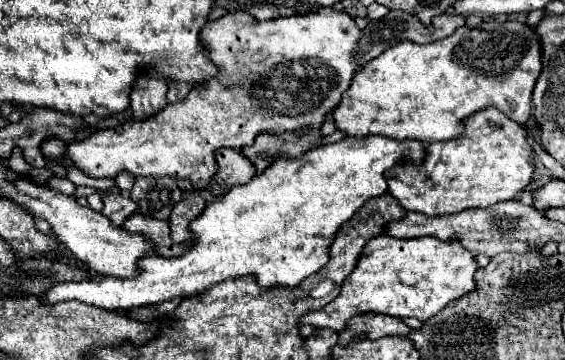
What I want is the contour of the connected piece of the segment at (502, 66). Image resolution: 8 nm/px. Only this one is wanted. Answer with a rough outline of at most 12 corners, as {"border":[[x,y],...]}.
{"border":[[517,21],[401,41],[333,111],[351,137],[525,123],[541,45]]}

